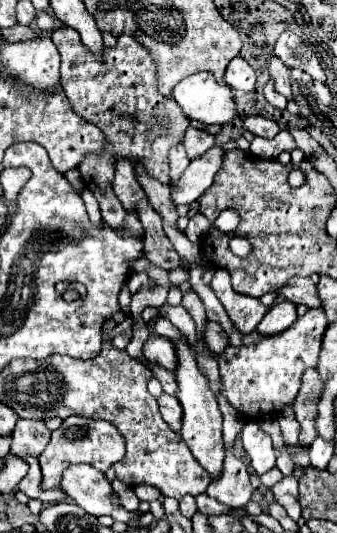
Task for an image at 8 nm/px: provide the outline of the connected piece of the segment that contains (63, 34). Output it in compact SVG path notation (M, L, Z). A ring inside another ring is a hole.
M68 26L54 30L52 40L62 56L60 86L68 96L72 110L84 120L102 128L102 132L108 136L106 152L102 152L102 156L88 156L78 166L82 182L96 196L104 224L114 230L122 228L126 210L116 200L112 190L116 158L138 162L152 178L168 184L168 152L172 146L182 144L190 118L178 108L174 98L166 98L158 92L156 62L132 36L120 34L114 48L104 46L102 60L98 60L96 54L82 44L78 32Z

